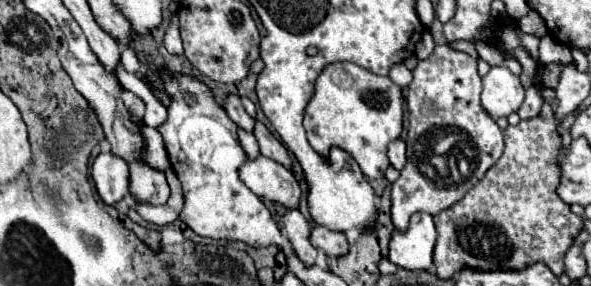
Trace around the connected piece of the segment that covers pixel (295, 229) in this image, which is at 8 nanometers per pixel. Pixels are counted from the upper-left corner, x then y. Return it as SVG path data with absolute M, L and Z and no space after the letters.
M292 210L282 218L282 224L284 224L284 234L288 236L296 256L302 260L304 266L312 266L316 260L316 248L308 240L312 222L308 222L298 210Z

